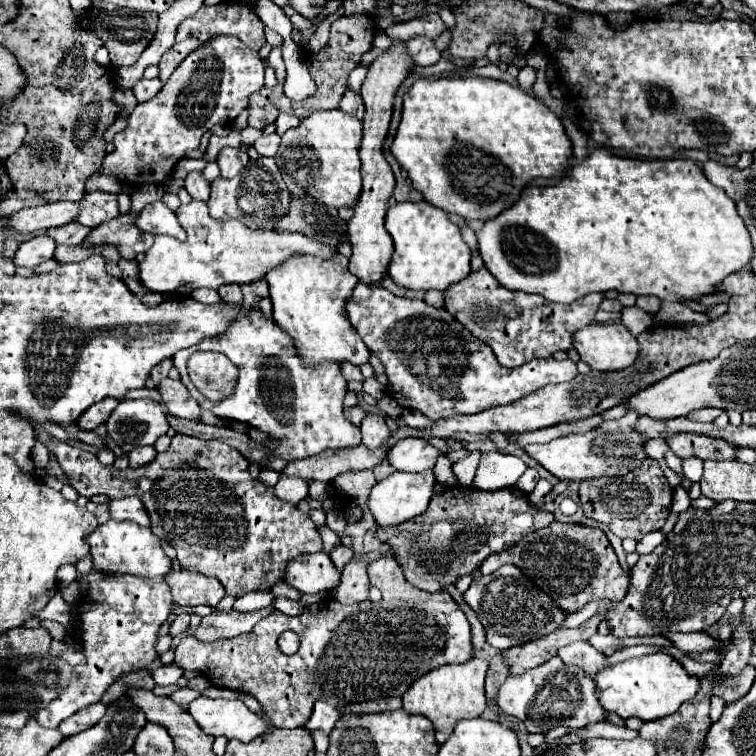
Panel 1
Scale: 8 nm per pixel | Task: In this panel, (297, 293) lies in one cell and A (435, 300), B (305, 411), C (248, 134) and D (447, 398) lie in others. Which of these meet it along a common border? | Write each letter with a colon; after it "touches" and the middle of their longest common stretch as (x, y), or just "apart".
A: apart
B: touches (297, 349)
C: apart
D: touches (346, 311)

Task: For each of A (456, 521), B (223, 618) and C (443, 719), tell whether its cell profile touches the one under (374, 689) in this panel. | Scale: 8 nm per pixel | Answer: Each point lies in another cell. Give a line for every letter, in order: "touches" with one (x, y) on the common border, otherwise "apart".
A: touches (412, 583)
B: touches (235, 635)
C: touches (433, 669)

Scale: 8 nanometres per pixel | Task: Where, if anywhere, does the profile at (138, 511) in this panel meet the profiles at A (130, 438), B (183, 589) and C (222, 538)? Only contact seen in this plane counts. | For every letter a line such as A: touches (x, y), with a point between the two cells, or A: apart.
A: apart
B: apart
C: touches (140, 501)

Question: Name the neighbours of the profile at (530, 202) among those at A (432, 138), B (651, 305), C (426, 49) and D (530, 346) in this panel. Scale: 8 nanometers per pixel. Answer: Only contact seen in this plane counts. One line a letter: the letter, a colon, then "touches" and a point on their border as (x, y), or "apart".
A: touches (508, 207)
B: touches (650, 295)
C: apart
D: touches (537, 294)

